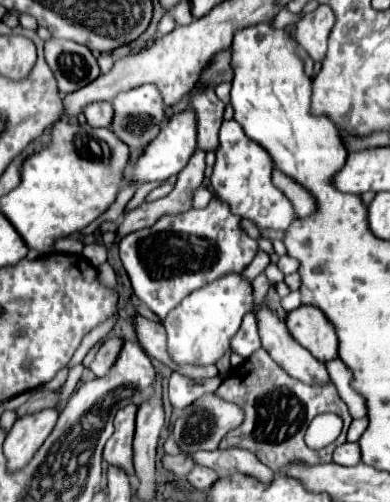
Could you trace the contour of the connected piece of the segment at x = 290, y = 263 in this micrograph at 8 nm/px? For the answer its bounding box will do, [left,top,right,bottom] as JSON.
[277,255,299,275]

